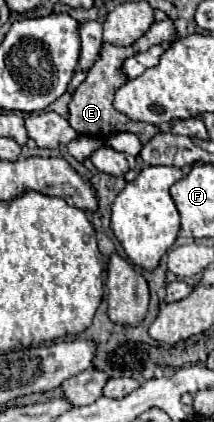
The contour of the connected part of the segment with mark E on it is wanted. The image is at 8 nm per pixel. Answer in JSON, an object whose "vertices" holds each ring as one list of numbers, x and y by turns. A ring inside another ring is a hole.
{"vertices":[[170,19,166,21,160,21,160,23,154,23,148,33,144,33,144,37,140,37,134,45,128,45,128,47,118,47,118,45,110,45,110,43,104,43,102,45,102,51,100,51,100,57,96,59,94,67,88,71,86,79,80,83,80,87,76,89,76,93,72,95,72,101,68,105,68,121,70,125,80,133,80,135,92,135,92,137,100,137,100,139,108,139,110,135,114,133,122,133,122,131,128,131,128,133,134,133,138,135,138,139,142,143,148,143,148,139,152,139,152,135,156,135,160,129,156,125,150,125,150,123,138,123,138,121,132,121,128,119,126,115,118,113,114,107,112,107,112,99,114,99,114,93,128,81,124,79,124,73,120,71,124,59,140,53,140,51,146,51,150,49,152,45,158,45,158,43,164,43,164,41,170,41,176,37,176,29,174,29,174,23]]}

